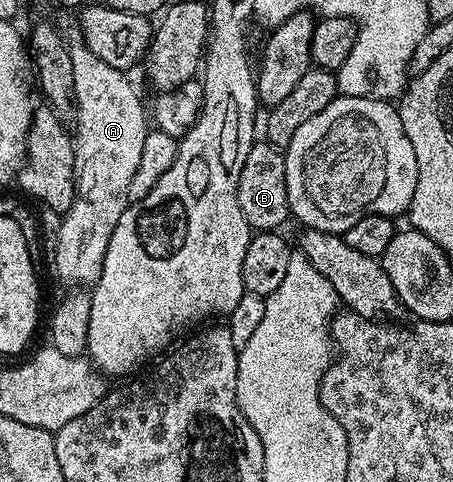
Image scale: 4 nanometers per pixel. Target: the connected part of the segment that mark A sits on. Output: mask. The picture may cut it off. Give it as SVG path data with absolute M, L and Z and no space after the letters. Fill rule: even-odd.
M79 29L68 30L66 39L72 61L74 120L78 122L74 128L74 199L72 208L59 221L62 223L58 226L58 243L52 246L52 266L54 262L55 272L71 282L71 287L90 288L102 271L112 232L116 232L120 216L131 203L128 187L150 130L147 111L145 114L130 76L93 55Z

